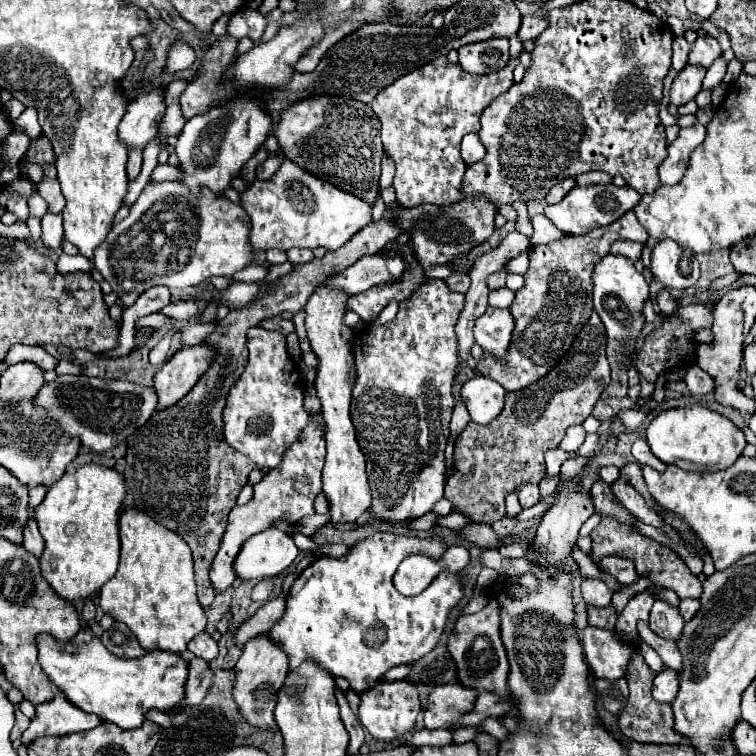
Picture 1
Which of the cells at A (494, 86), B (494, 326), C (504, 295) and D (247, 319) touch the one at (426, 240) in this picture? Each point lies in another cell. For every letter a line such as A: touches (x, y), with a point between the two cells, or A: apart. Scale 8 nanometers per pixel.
A: touches (430, 203)
B: apart
C: apart
D: touches (398, 221)

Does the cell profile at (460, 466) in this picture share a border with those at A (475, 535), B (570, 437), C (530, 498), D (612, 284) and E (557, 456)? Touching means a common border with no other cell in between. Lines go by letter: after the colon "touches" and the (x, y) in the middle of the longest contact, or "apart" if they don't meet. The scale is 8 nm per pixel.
A: touches (481, 522)
B: touches (566, 431)
C: touches (525, 483)
D: touches (602, 322)
E: touches (544, 461)

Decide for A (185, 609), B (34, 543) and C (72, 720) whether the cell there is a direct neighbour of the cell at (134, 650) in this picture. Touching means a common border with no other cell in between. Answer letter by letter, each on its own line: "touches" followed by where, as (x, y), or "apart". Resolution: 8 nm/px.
A: touches (133, 633)
B: apart
C: apart

